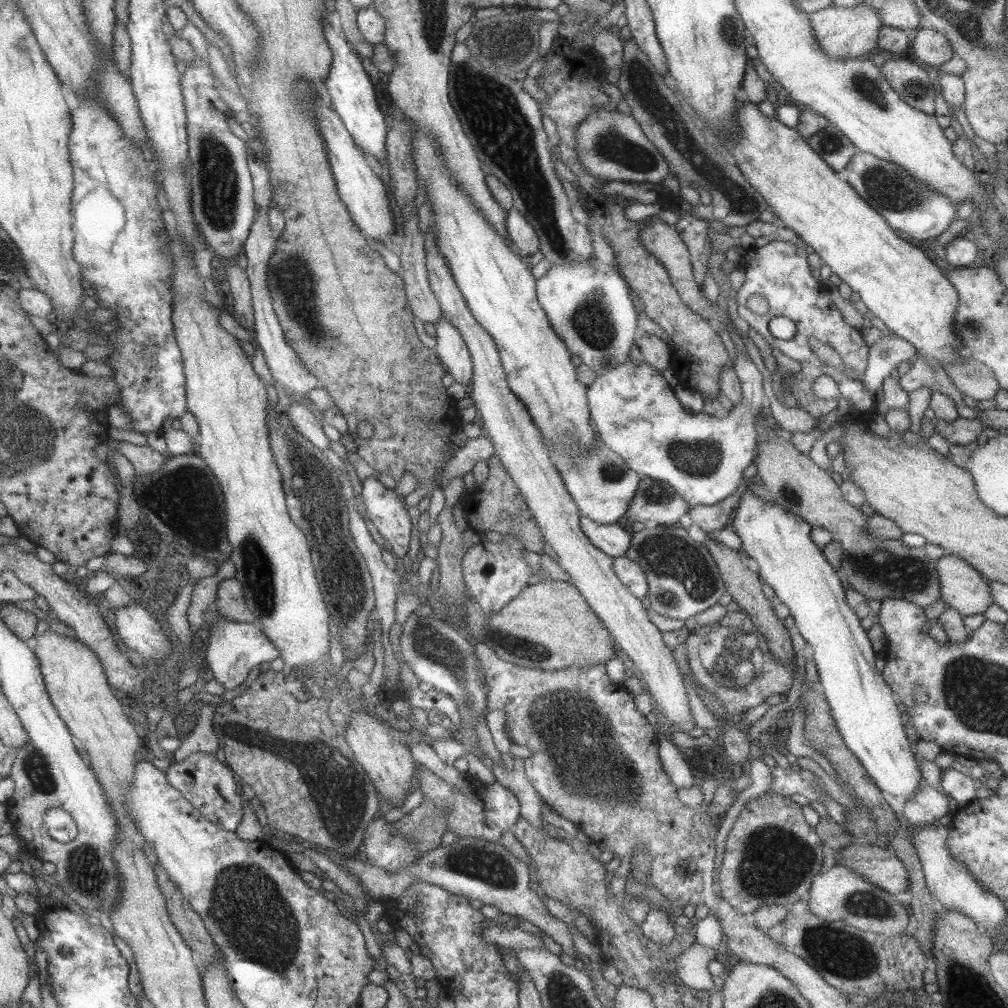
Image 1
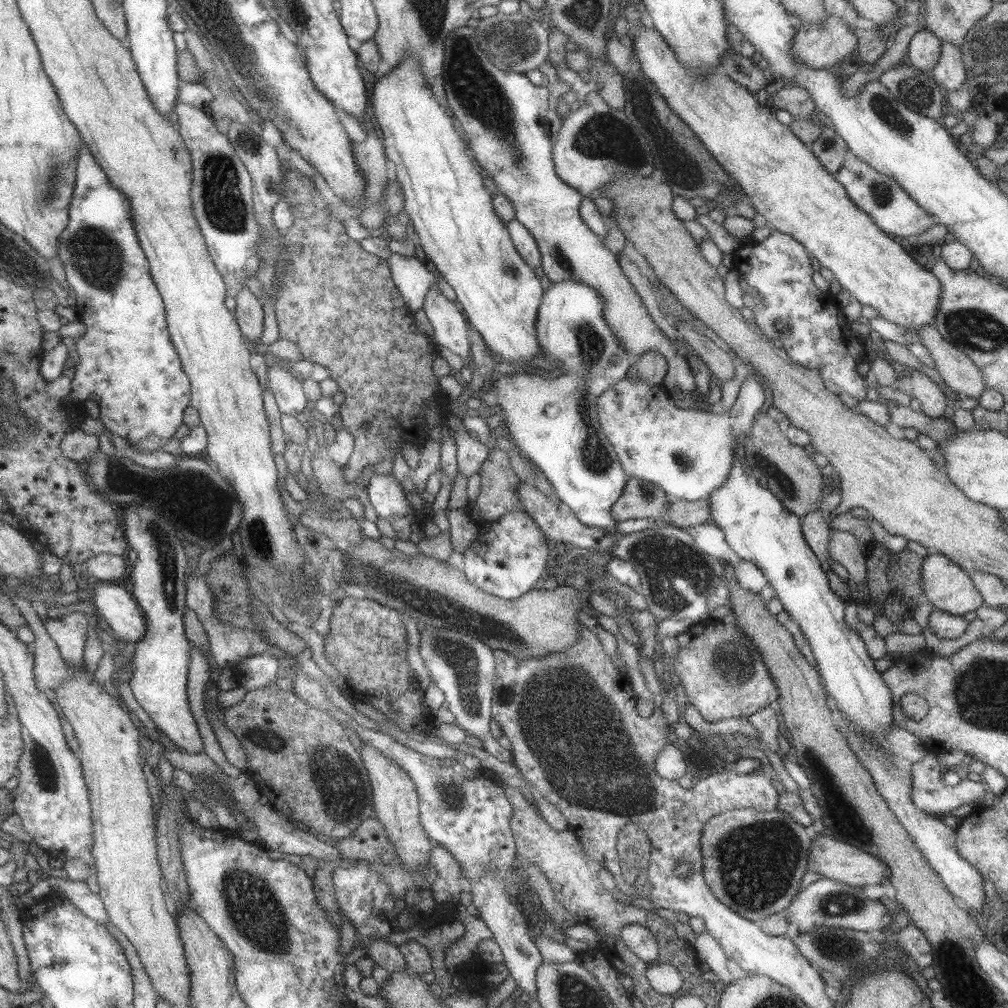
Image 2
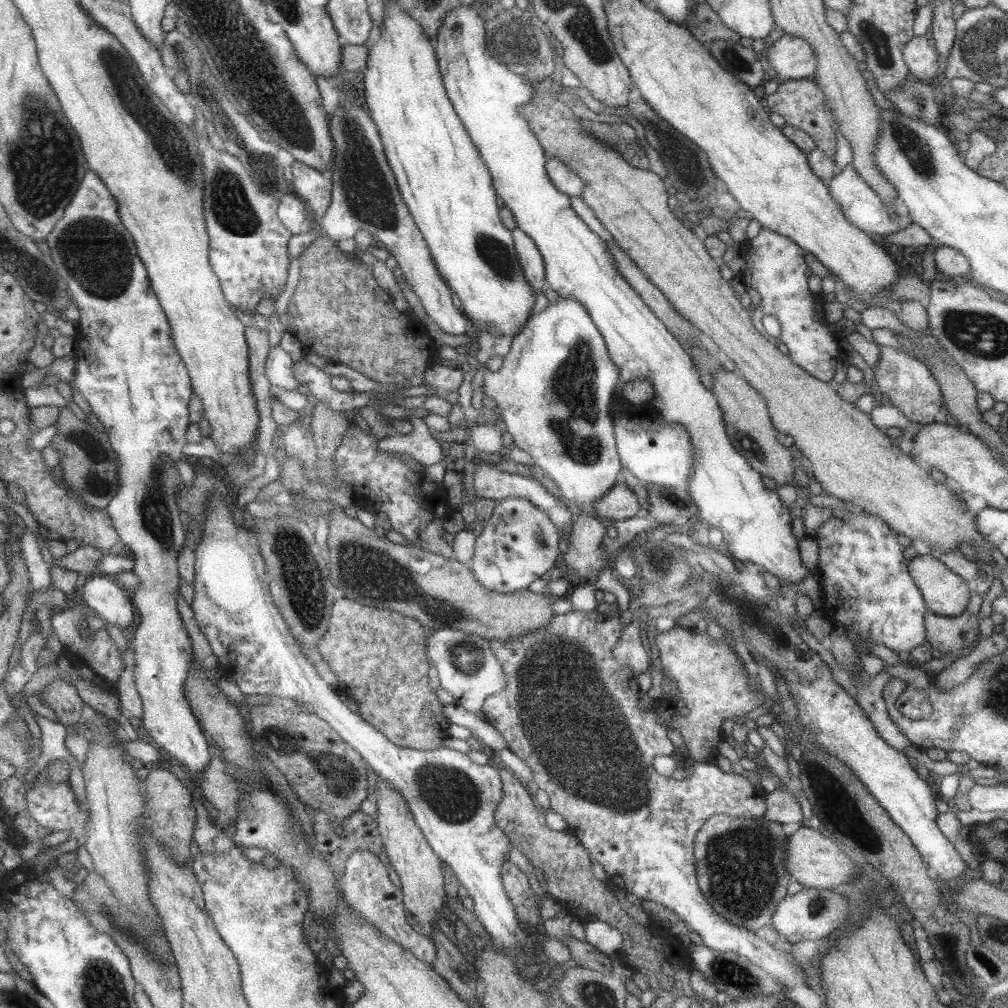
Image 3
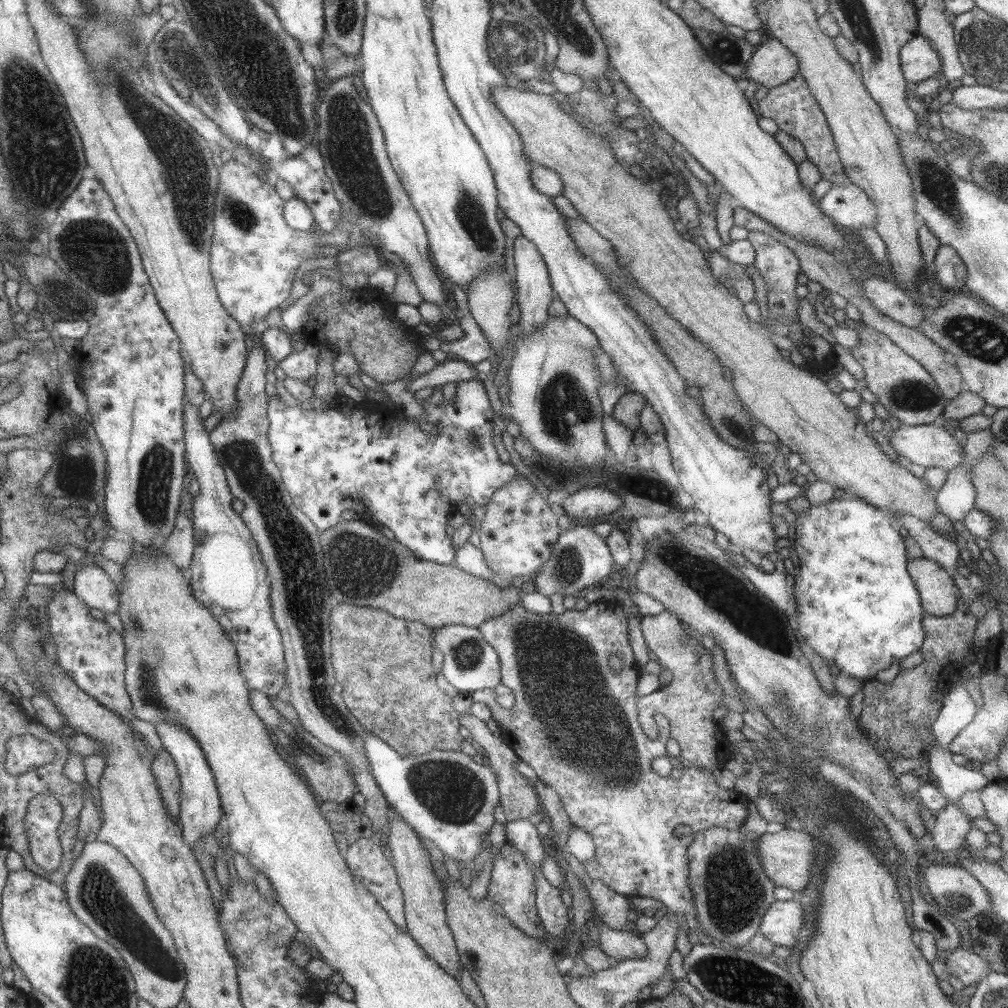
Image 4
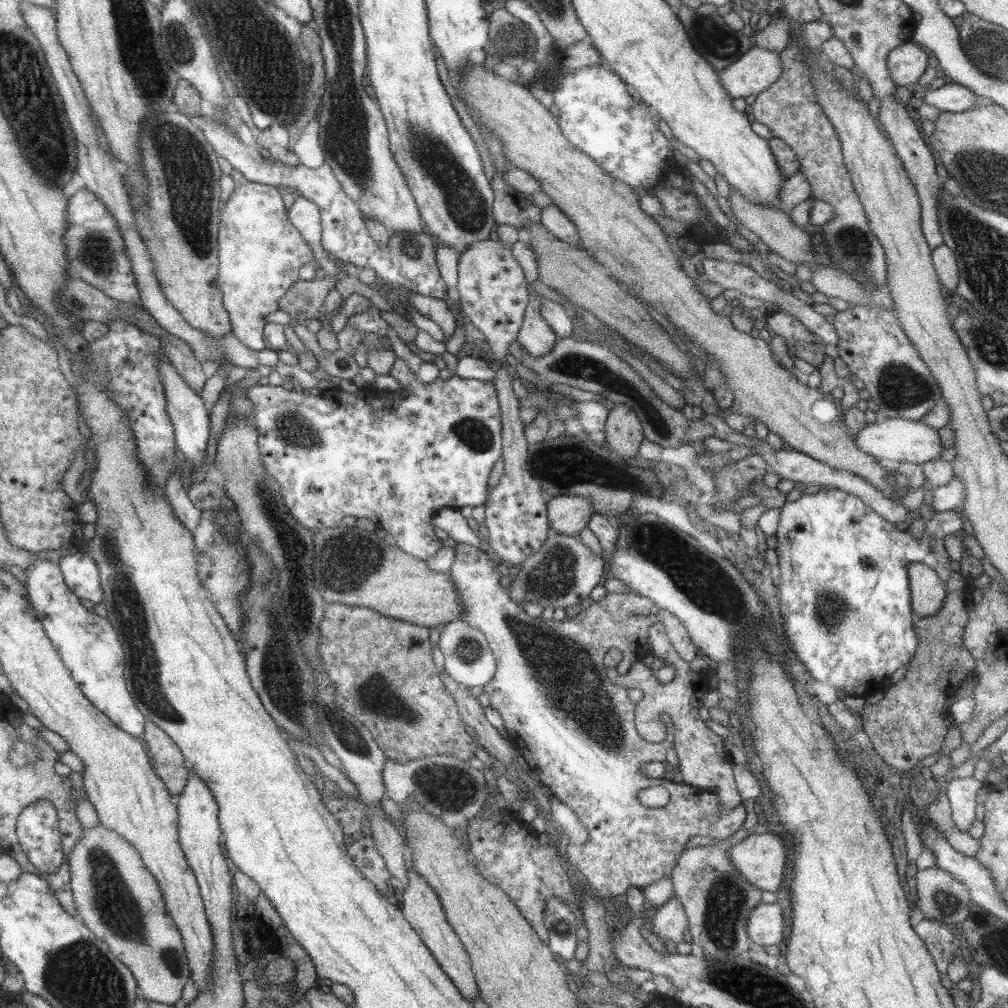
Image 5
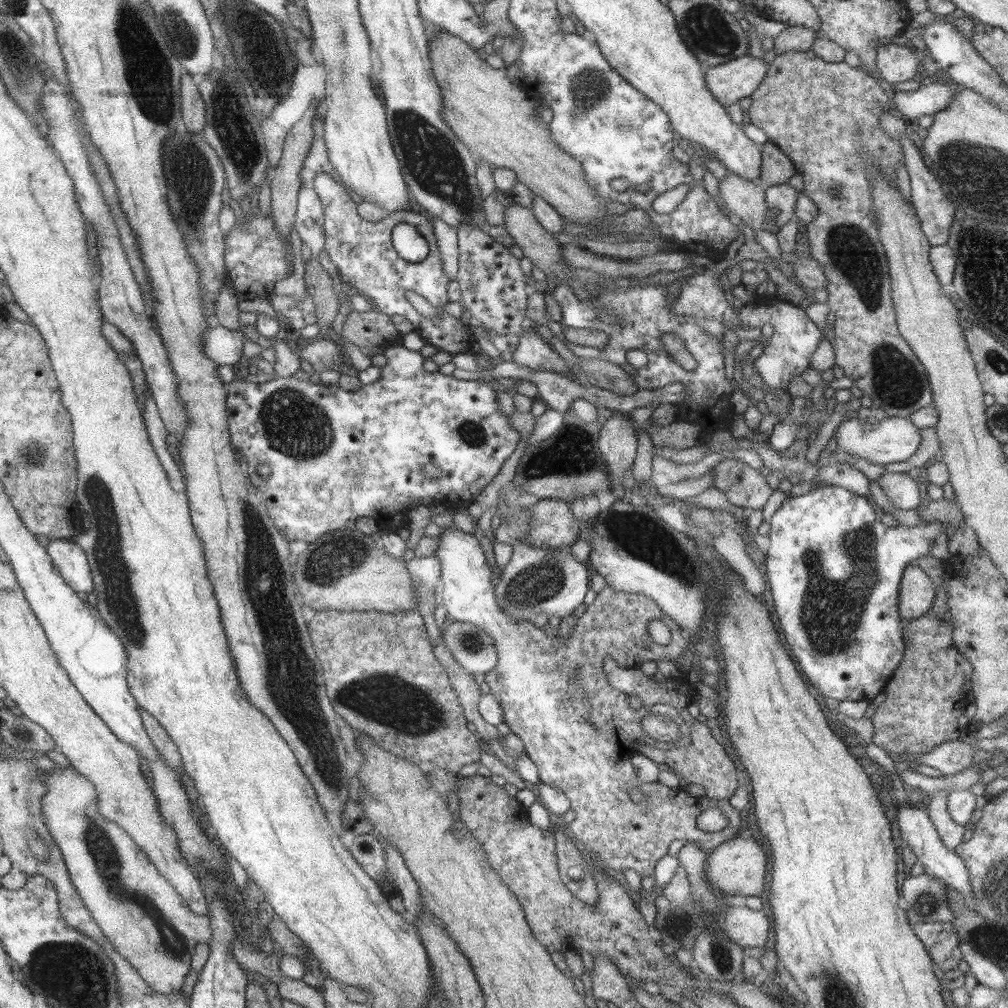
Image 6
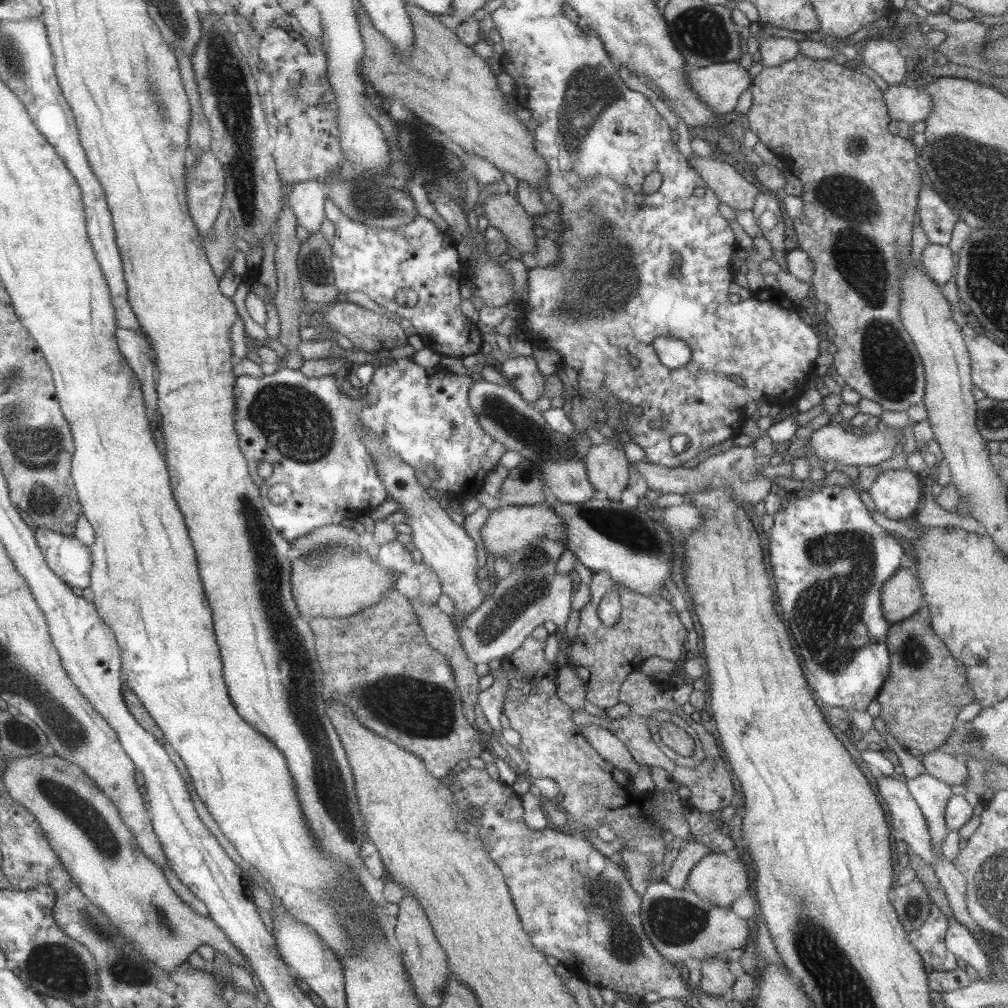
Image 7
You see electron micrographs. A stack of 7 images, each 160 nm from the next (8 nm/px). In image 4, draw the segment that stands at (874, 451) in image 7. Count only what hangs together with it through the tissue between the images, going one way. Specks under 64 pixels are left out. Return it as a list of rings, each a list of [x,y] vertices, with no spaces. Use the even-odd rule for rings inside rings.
[[[939,422],[927,425],[900,425],[891,433],[885,433],[889,446],[898,456],[906,458],[911,463],[926,468],[941,467],[946,471],[961,464],[963,448],[955,441],[952,434],[947,433],[946,427]]]

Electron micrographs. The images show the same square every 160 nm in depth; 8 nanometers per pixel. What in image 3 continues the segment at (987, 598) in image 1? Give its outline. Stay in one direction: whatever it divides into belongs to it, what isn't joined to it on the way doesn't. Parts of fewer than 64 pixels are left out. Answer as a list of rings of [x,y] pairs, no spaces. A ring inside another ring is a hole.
[[[933,554],[913,557],[906,567],[928,611],[945,617],[965,611],[969,600],[967,581],[953,574]]]

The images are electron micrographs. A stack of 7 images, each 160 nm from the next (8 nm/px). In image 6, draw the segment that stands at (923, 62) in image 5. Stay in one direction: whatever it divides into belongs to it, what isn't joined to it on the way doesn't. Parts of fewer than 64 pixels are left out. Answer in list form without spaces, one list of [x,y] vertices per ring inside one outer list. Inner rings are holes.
[[[887,44],[879,46],[875,52],[876,77],[890,84],[905,82],[916,73],[917,59],[910,48]]]

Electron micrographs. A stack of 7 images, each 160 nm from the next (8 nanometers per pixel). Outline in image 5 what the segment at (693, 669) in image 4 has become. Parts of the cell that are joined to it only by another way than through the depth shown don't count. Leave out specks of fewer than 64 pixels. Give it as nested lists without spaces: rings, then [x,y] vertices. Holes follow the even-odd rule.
[[[655,622],[648,628],[648,639],[650,640],[649,654],[664,660],[665,664],[674,668],[675,675],[669,682],[659,682],[654,676],[654,671],[649,667],[646,668],[639,661],[631,665],[627,672],[622,670],[615,672],[613,668],[605,666],[607,678],[613,684],[642,691],[643,697],[634,708],[634,716],[637,718],[641,718],[641,712],[645,714],[645,718],[649,718],[651,714],[657,716],[659,712],[664,712],[670,717],[675,728],[672,748],[675,749],[678,760],[675,770],[678,780],[699,789],[713,788],[718,796],[718,806],[722,810],[731,810],[740,806],[742,800],[737,792],[732,773],[733,762],[727,751],[723,750],[723,739],[705,727],[705,723],[699,719],[697,713],[697,709],[702,706],[703,694],[710,690],[708,677],[705,673],[693,673],[689,669],[689,663],[678,656],[670,639],[666,636],[665,627],[660,622]]]

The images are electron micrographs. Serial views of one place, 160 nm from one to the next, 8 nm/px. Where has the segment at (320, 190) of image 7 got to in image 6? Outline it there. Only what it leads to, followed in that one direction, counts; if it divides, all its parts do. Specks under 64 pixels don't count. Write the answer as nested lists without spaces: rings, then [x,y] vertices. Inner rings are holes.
[[[311,184],[302,185],[296,198],[295,222],[292,228],[316,259],[323,259],[324,214]]]

